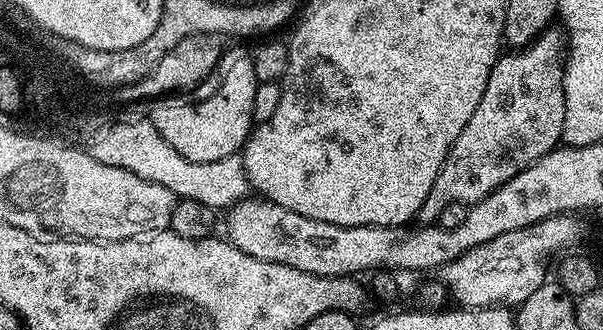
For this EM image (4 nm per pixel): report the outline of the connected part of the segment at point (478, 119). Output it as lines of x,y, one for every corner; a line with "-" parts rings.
547,30
526,47
499,55
496,66
492,66
488,86
484,86
484,98
480,98
480,106
476,106
476,114
472,114
472,118
468,118
468,126
460,130
460,138
456,138
440,166
440,174
436,174
436,182
432,182
432,190
428,190
428,198
424,198
424,206
417,215
417,219
423,225
433,225
441,217
444,209
449,208
451,204
478,204
501,184
508,182
540,158
544,158
544,154
548,154
553,148
559,147
564,130
566,61
563,33
554,31

